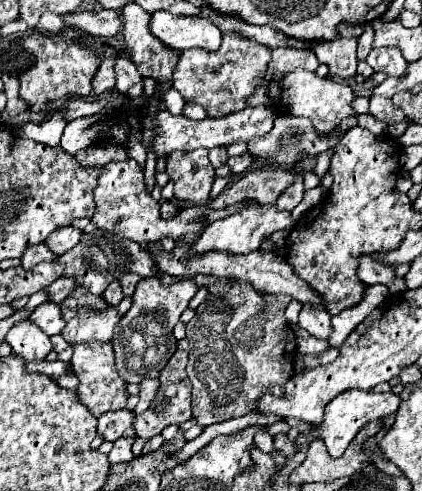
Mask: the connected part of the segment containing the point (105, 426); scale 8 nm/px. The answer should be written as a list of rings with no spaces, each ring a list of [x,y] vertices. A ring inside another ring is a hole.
[[[117,410],[117,412],[105,412],[99,418],[97,432],[105,436],[105,440],[115,442],[117,438],[131,436],[135,438],[135,428],[133,428],[135,414],[131,410]]]

